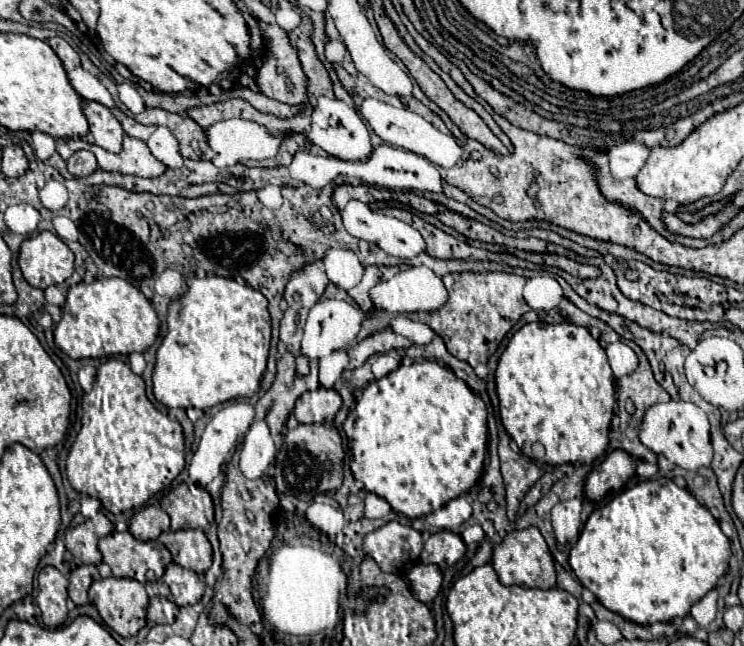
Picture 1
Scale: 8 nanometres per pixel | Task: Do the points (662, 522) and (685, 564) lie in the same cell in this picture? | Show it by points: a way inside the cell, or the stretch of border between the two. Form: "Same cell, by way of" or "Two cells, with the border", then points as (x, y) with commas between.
Same cell, by way of (688, 560)

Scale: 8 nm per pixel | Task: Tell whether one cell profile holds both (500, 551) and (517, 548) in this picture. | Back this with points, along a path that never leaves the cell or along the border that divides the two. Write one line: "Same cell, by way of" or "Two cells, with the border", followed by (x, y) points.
Same cell, by way of (508, 548)

